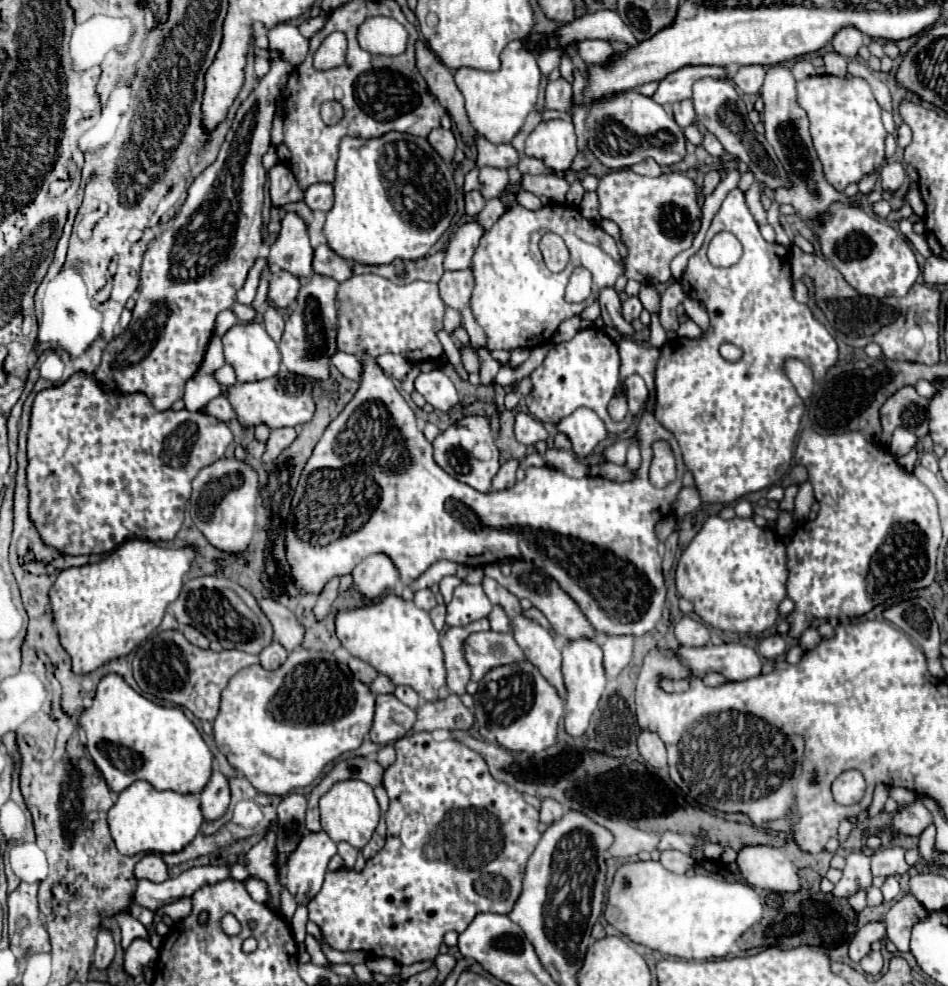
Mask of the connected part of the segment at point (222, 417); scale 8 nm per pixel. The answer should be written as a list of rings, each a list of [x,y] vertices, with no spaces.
[[[219,395],[219,397],[211,399],[211,401],[205,405],[205,409],[203,409],[203,411],[205,411],[207,415],[211,415],[211,417],[219,419],[219,421],[231,421],[231,419],[235,417],[233,407],[229,405],[229,401],[227,401],[223,395]]]

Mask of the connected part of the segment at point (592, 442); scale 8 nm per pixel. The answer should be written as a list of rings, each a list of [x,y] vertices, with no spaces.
[[[577,409],[569,417],[563,417],[557,423],[557,433],[563,433],[571,441],[571,449],[577,459],[587,457],[597,443],[607,437],[603,421],[591,409]]]

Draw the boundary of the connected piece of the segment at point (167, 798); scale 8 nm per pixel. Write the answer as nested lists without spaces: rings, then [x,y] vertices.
[[[135,781],[119,793],[117,803],[109,809],[107,821],[119,853],[133,857],[137,853],[179,853],[199,833],[203,817],[197,795],[155,791],[147,781]]]

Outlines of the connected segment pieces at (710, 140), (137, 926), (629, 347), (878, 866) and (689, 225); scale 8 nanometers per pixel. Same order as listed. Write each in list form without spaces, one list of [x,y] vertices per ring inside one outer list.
[[[705,133],[705,137],[703,137],[703,149],[707,151],[707,153],[711,153],[713,157],[721,157],[721,155],[725,155],[725,149],[723,149],[723,145],[717,141],[717,137],[713,137],[711,133]]]
[[[115,913],[115,917],[113,917],[117,923],[119,923],[119,927],[121,927],[121,933],[123,933],[123,949],[127,949],[129,945],[131,945],[131,941],[133,939],[147,939],[149,941],[149,937],[151,937],[151,933],[147,931],[147,927],[143,927],[137,919],[133,919],[129,913]]]
[[[623,339],[619,343],[621,353],[621,375],[641,375],[647,383],[649,391],[655,391],[655,367],[659,361],[659,349],[657,347],[641,347],[631,339]]]
[[[885,847],[879,849],[871,855],[871,871],[873,875],[905,875],[913,869],[913,865],[909,865],[905,861],[905,849],[903,847]]]
[[[631,169],[611,171],[609,175],[601,177],[599,187],[599,213],[603,219],[611,219],[621,227],[623,243],[629,249],[629,255],[625,257],[625,275],[617,279],[615,291],[621,293],[625,289],[625,283],[629,279],[635,279],[639,283],[669,283],[671,279],[671,261],[681,253],[687,251],[699,231],[699,219],[701,219],[701,203],[699,203],[699,187],[693,179],[681,173],[663,173],[661,177],[643,177],[633,173]]]

